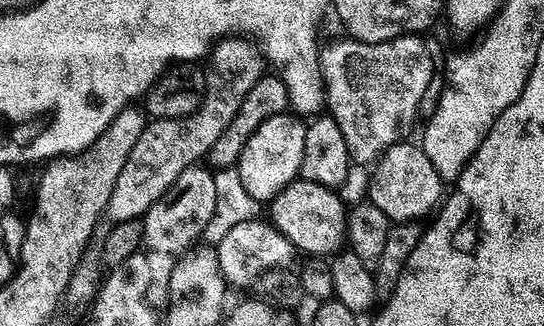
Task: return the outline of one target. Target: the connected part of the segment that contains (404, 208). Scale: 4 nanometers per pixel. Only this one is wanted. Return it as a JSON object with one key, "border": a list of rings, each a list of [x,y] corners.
{"border":[[[398,141],[379,157],[374,167],[376,168],[368,182],[367,199],[383,211],[391,223],[409,223],[423,219],[422,216],[430,210],[432,212],[443,199],[444,182],[417,143]]]}

